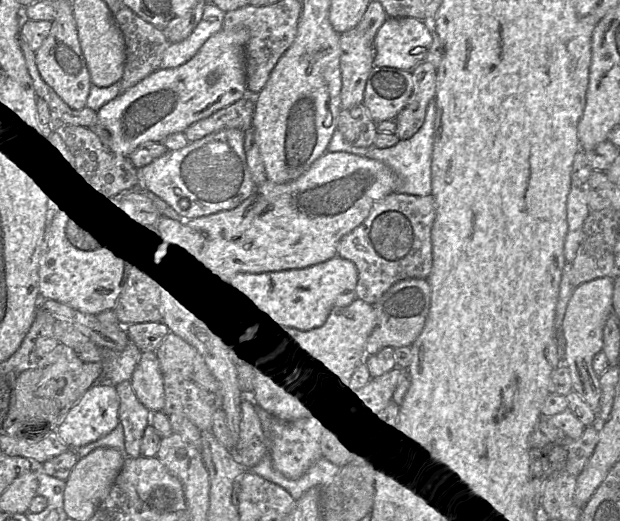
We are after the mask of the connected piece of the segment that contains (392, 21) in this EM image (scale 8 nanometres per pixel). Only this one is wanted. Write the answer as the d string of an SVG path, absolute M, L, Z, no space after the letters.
M388 18L373 39L373 65L412 71L424 61L431 44L432 37L426 22L415 18Z

